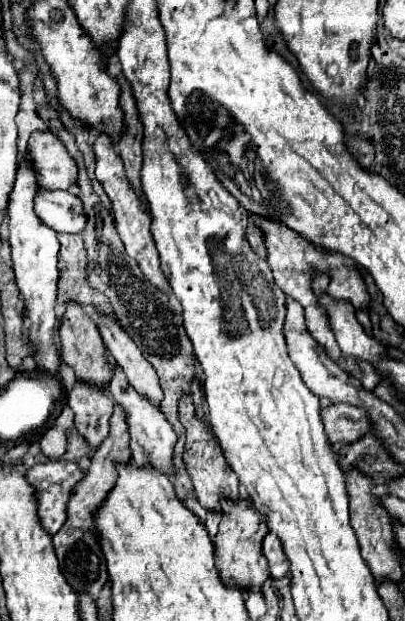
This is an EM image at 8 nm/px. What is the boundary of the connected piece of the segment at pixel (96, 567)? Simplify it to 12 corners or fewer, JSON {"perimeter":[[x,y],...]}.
{"perimeter":[[119,406],[53,536],[63,576],[93,600],[107,568],[91,512],[129,460]]}

